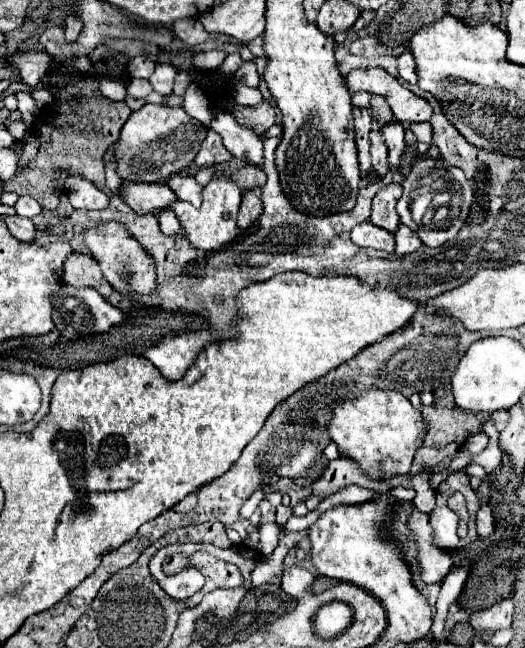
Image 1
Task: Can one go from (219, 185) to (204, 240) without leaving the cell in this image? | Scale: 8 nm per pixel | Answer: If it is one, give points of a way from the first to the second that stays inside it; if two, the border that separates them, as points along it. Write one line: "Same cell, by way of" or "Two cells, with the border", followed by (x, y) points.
Same cell, by way of (207, 238)

